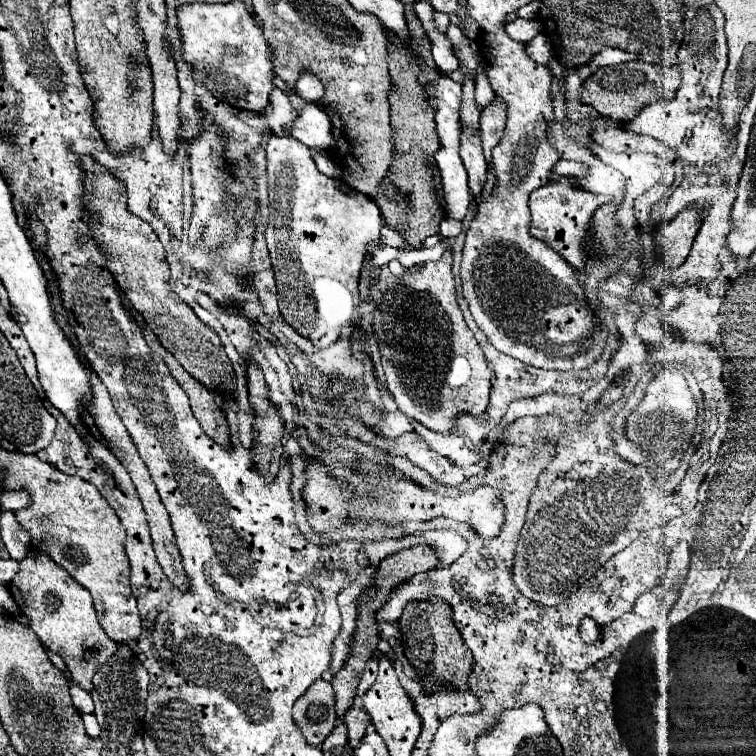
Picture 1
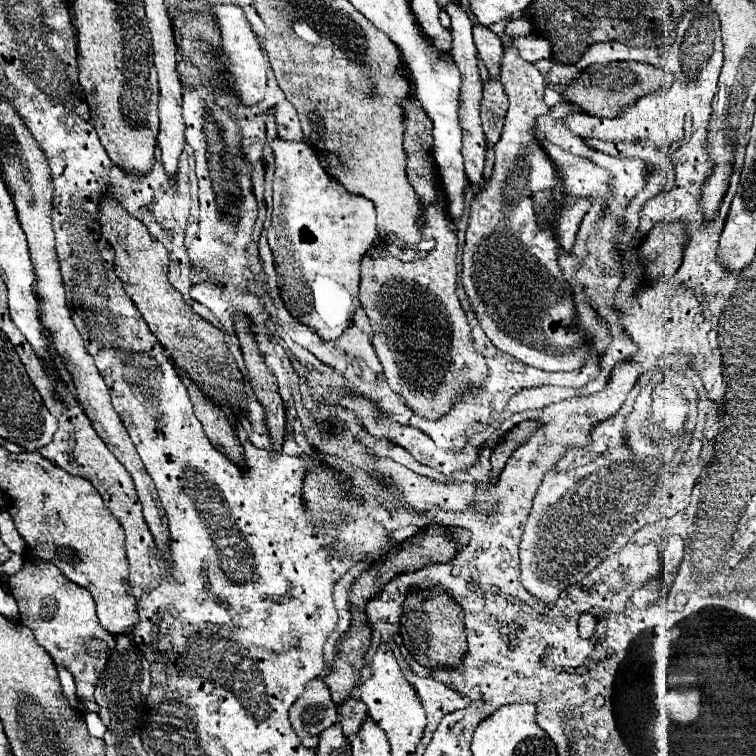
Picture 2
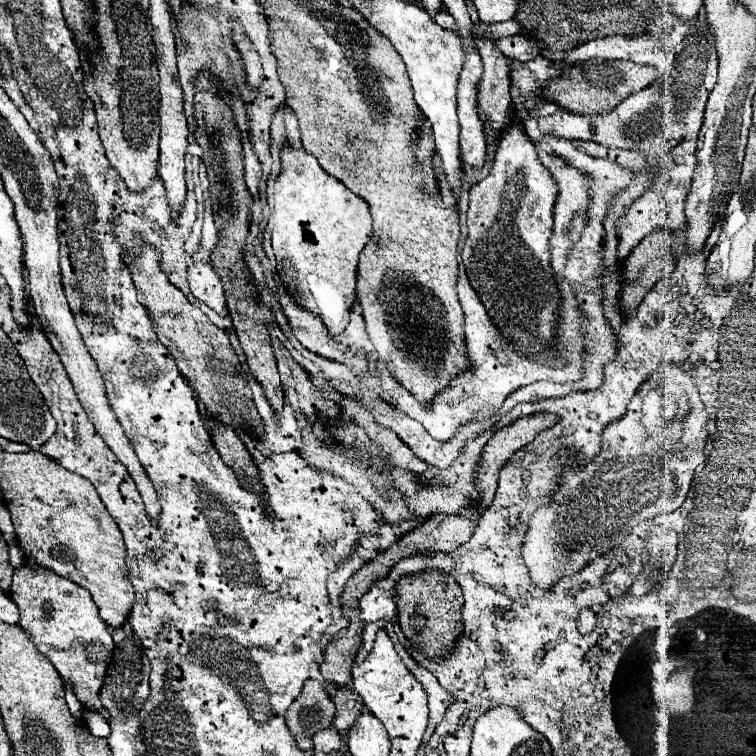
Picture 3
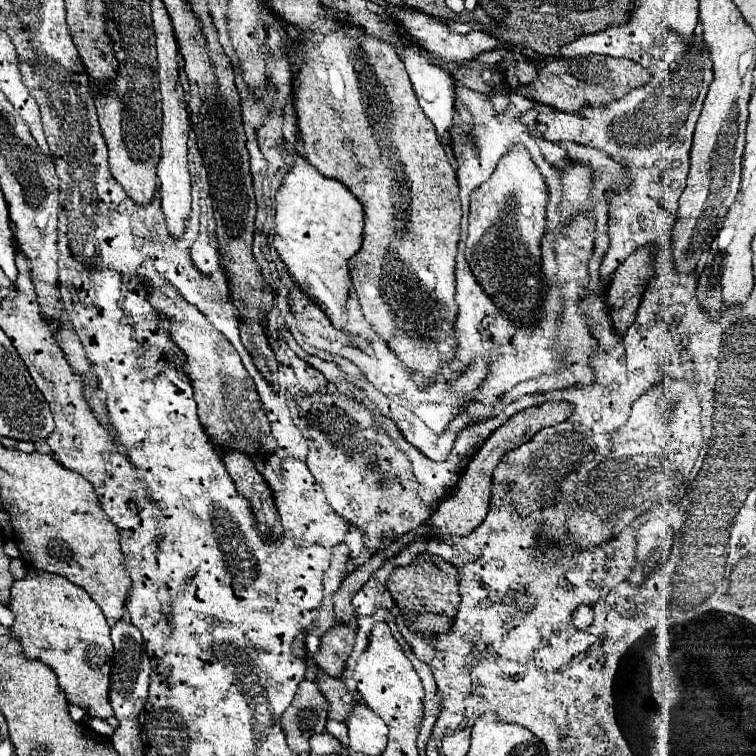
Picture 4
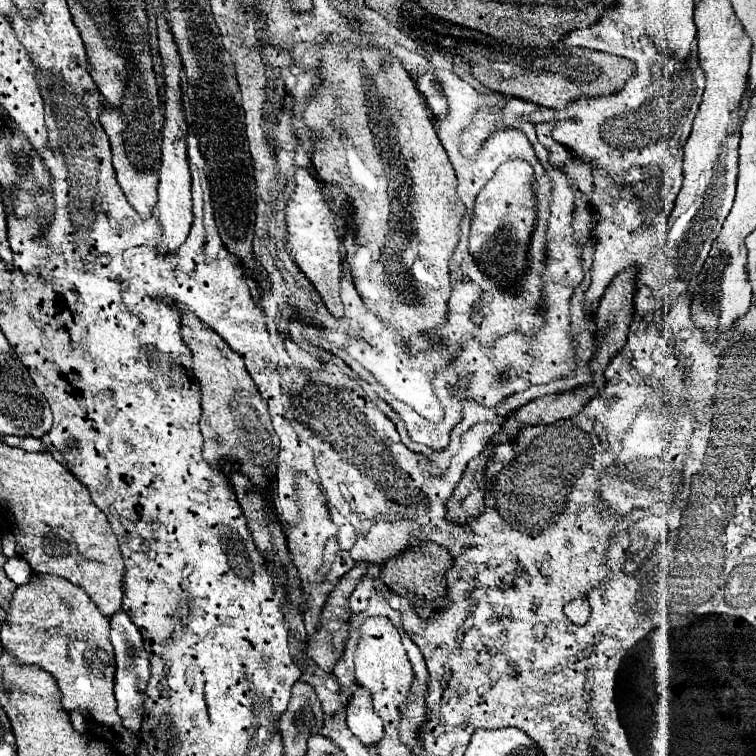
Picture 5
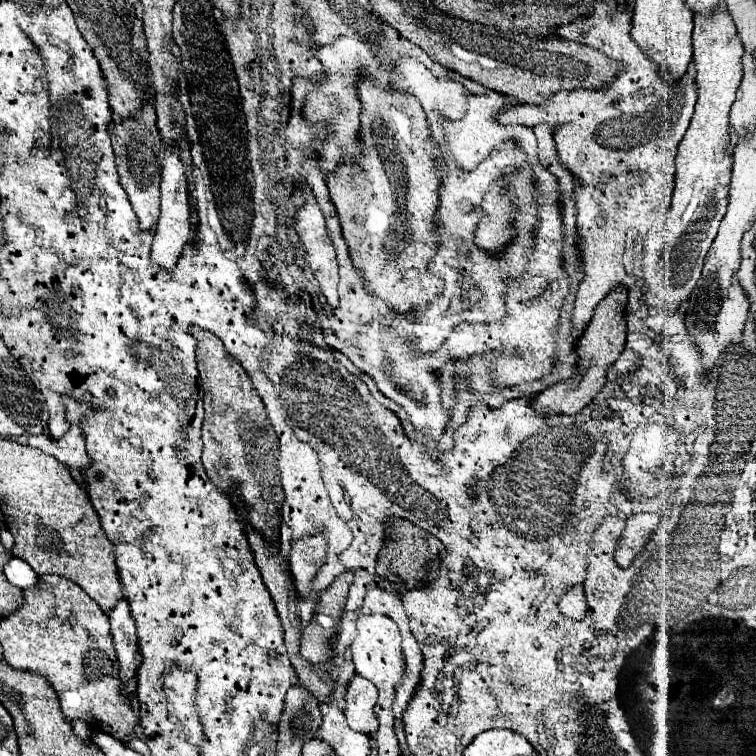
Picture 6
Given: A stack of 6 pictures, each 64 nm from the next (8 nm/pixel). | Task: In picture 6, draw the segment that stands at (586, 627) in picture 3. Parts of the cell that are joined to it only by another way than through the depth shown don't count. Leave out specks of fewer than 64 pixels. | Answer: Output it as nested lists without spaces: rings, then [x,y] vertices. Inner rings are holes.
[[[576,584],[576,588],[566,588],[566,592],[560,598],[558,608],[568,618],[574,618],[574,620],[584,618],[584,614],[586,614],[586,598],[584,598],[582,586]]]

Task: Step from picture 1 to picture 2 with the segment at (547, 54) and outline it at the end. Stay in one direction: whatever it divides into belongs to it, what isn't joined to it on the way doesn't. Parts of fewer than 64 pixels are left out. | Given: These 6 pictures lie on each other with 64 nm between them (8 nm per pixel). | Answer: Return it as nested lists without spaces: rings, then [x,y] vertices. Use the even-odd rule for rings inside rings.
[[[502,36],[502,46],[504,48],[516,48],[520,58],[524,58],[526,62],[536,62],[542,58],[550,56],[550,42],[542,36],[522,36],[522,38],[508,38]]]

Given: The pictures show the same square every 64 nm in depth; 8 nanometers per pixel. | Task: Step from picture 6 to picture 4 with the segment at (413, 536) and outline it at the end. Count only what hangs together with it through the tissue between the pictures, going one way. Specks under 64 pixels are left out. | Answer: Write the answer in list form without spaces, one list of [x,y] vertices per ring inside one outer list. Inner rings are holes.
[[[428,552],[420,554],[412,564],[396,566],[390,578],[386,580],[386,586],[392,598],[396,600],[396,604],[400,606],[400,612],[408,616],[408,626],[424,634],[446,632],[460,604],[456,568],[448,560],[440,556],[432,556]]]

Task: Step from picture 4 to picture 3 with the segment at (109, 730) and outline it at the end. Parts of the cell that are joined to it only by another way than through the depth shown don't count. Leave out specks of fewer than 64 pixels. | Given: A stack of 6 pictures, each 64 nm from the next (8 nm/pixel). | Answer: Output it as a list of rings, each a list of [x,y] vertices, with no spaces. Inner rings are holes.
[[[84,710],[84,718],[86,718],[86,726],[92,734],[110,734],[110,724],[104,720],[102,714]]]

